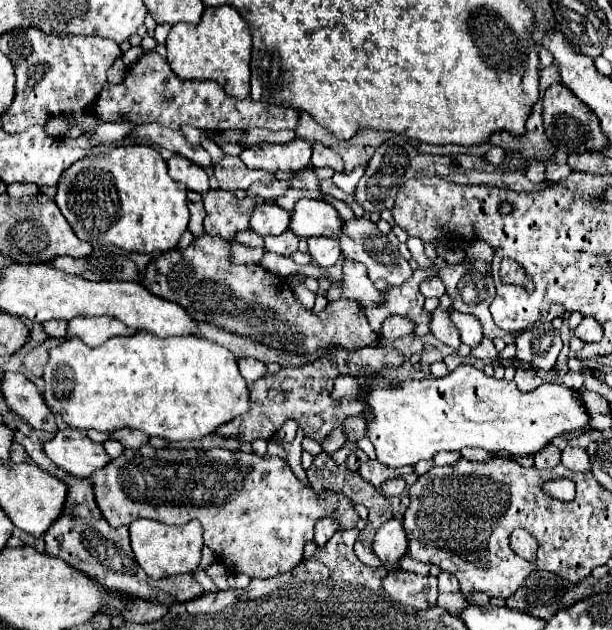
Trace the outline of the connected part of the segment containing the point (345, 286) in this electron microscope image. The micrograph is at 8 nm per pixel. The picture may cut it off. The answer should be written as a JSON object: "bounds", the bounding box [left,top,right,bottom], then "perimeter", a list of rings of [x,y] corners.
{"bounds":[326,259,438,337],"perimeter":[[[346,259],[344,267],[342,267],[342,279],[340,279],[338,283],[332,283],[332,285],[330,285],[330,289],[326,291],[326,299],[328,299],[328,301],[334,301],[334,299],[340,299],[340,297],[348,297],[348,299],[358,301],[358,303],[364,307],[364,313],[366,313],[366,317],[368,317],[368,321],[370,321],[370,327],[376,331],[378,337],[382,337],[380,331],[382,331],[384,321],[386,321],[388,317],[392,317],[392,315],[398,315],[398,317],[408,319],[408,321],[412,323],[412,327],[414,327],[414,331],[412,331],[414,337],[426,337],[426,335],[432,333],[432,329],[430,329],[432,313],[428,313],[428,311],[424,309],[424,299],[426,299],[426,297],[420,293],[420,283],[424,283],[424,281],[428,281],[428,279],[432,279],[432,277],[438,277],[438,269],[436,269],[436,267],[428,267],[428,269],[418,267],[418,269],[414,271],[414,277],[408,279],[404,285],[400,285],[400,287],[388,287],[388,289],[380,291],[380,289],[376,289],[374,283],[368,279],[366,267],[364,267],[362,263],[352,263],[352,261]]]}

